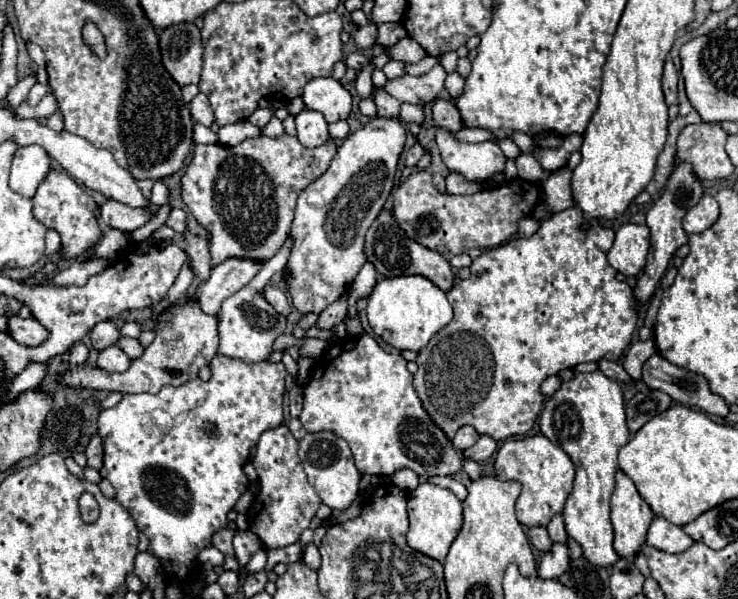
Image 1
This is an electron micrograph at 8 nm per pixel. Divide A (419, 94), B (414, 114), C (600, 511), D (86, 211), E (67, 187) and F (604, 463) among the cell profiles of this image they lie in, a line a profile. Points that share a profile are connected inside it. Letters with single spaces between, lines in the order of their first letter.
A
B
C F
D E

